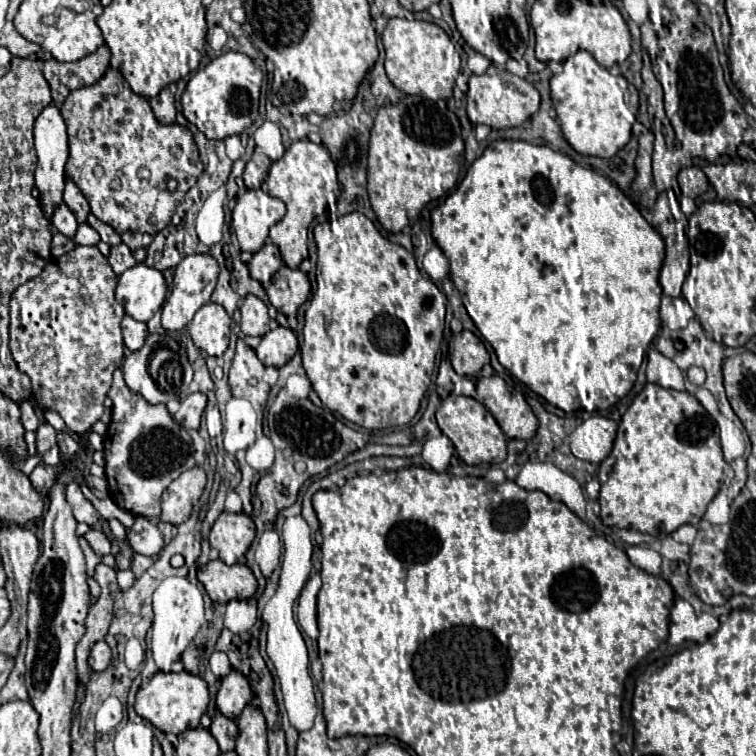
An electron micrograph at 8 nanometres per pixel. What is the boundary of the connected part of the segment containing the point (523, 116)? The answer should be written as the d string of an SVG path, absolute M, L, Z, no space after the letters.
M491 65L483 75L471 75L469 79L469 89L467 89L467 115L473 125L489 125L493 129L509 129L509 127L519 127L523 125L531 115L539 111L539 93L537 89L509 73L503 67Z

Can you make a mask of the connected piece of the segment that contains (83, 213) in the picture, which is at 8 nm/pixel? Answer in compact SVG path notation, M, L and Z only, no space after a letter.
M65 177L65 191L63 191L63 201L69 205L69 209L73 211L73 215L77 217L77 223L85 223L87 215L89 215L89 203L83 197L83 193L79 191L79 187L75 187L75 183Z

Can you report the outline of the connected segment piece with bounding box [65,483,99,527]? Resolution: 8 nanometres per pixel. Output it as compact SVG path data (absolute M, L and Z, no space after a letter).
M69 483L67 489L65 489L65 495L67 495L67 503L73 509L73 517L79 523L87 523L89 527L93 527L93 525L99 523L97 509L85 499L85 495L81 493L81 487L77 483Z

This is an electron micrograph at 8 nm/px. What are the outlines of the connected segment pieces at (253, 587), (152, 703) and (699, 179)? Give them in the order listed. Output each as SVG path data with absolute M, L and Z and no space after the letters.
M221 559L199 567L197 579L203 583L211 601L223 605L231 599L251 599L257 591L257 579L247 565L227 565Z
M159 671L151 677L147 687L141 687L137 691L135 711L159 731L179 735L187 729L199 727L201 715L207 711L207 705L209 705L209 691L207 691L207 683L201 677L191 675L187 671L181 671L181 673L161 673Z
M691 166L681 170L677 179L682 195L694 199L703 195L709 187L707 177L699 167Z

